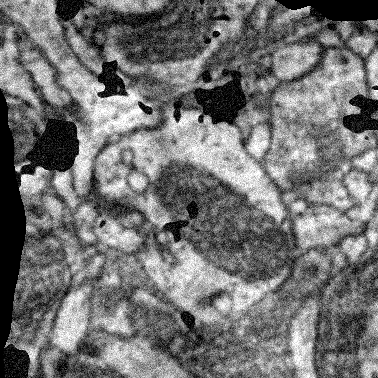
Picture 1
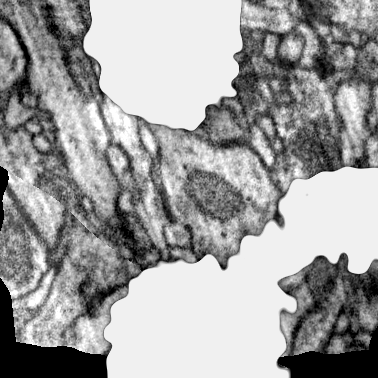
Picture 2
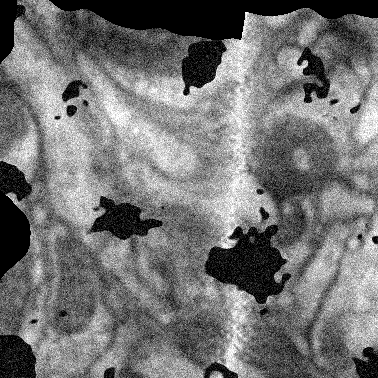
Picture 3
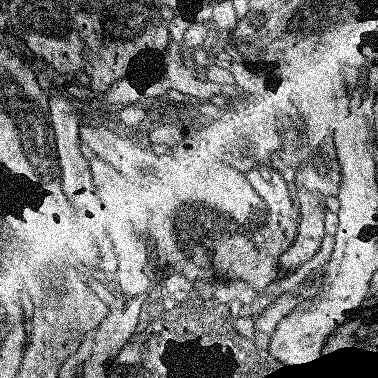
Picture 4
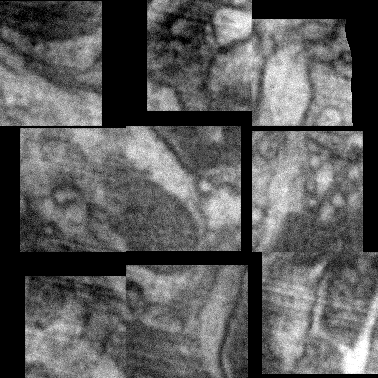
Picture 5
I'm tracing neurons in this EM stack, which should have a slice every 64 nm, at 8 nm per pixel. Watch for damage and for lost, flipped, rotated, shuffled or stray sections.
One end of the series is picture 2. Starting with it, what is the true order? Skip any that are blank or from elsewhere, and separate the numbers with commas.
2, 4, 3, 5, 1

